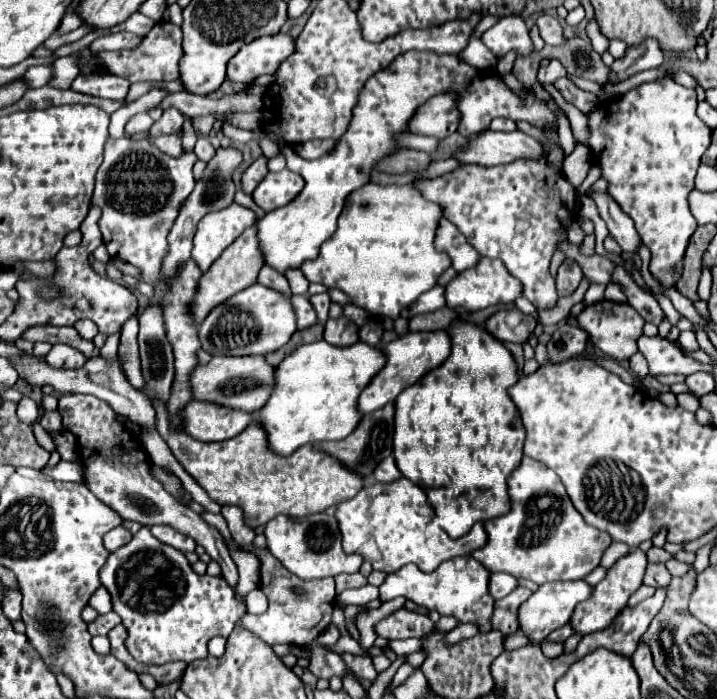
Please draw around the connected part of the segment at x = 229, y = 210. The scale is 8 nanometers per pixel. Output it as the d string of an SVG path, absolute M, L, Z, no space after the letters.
M230 204L218 212L206 214L198 222L198 232L194 236L192 258L200 266L202 272L210 268L210 264L228 248L238 234L256 224L256 214L250 208L240 204Z

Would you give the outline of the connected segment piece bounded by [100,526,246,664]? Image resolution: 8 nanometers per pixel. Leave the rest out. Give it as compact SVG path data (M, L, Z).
M148 526L108 556L100 570L100 580L112 596L114 612L128 630L128 652L144 664L206 658L208 640L214 636L230 636L234 624L246 614L246 606L234 598L234 592L222 576L196 574L186 556L158 542Z

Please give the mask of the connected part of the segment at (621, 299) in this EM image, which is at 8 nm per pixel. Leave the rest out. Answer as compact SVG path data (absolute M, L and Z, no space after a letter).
M608 282L606 284L604 298L610 300L610 302L614 302L614 304L626 304L628 302L626 292L622 292L622 284L614 284L614 282Z

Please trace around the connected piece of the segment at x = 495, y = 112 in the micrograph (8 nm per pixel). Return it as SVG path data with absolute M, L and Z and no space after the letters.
M404 52L402 56L394 58L390 68L376 72L364 84L350 128L330 154L318 160L304 160L292 150L284 152L288 168L300 174L306 180L306 186L290 204L272 210L262 220L258 220L256 228L264 264L270 264L270 268L276 268L284 274L286 270L300 268L306 260L314 260L318 256L320 244L334 234L336 218L342 212L346 196L368 182L368 174L374 162L396 152L392 136L396 132L406 132L408 120L418 106L422 106L432 96L446 94L448 90L456 96L460 112L458 132L464 138L486 130L494 118L510 118L514 122L524 120L538 128L558 128L556 112L548 108L546 100L536 98L532 90L526 92L526 98L518 96L498 74L478 70L456 54L438 56L436 52Z

